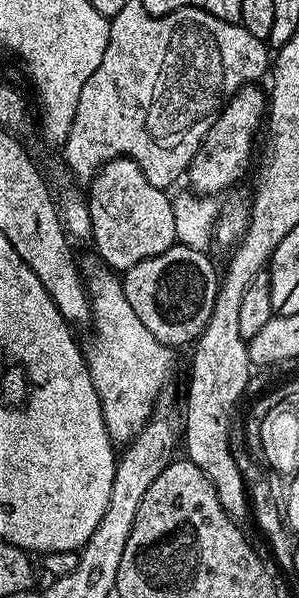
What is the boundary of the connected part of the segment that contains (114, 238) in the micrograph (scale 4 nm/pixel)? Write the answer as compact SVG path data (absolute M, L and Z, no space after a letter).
M128 156L107 161L95 173L89 187L91 196L86 197L86 202L92 222L90 239L95 240L98 259L108 268L122 274L137 266L137 262L145 262L145 258L165 254L165 250L177 242L172 197L167 197L168 193L164 189L153 186L153 182L145 178L139 164Z

